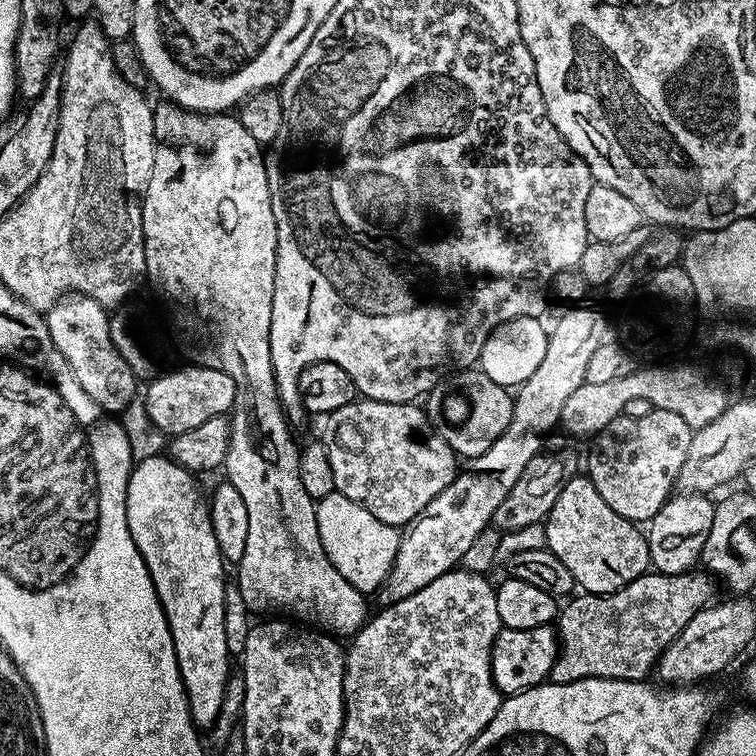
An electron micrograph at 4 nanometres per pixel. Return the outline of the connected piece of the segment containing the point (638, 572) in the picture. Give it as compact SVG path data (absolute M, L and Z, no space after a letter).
M577 474L570 482L566 482L562 494L558 494L558 502L554 502L543 527L546 548L557 556L566 569L570 570L575 583L585 593L601 596L607 592L622 590L622 586L634 582L634 578L643 576L645 572L649 571L647 535L641 529L639 532L636 529L639 527L633 521L622 518L617 512L610 510L610 506L606 506L602 494L598 494L594 482L589 480L587 475Z

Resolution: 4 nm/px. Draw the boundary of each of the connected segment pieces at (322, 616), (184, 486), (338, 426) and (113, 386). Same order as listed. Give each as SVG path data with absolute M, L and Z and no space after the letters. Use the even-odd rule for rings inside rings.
M163 102L156 104L152 117L154 118L154 134L156 135L156 153L154 154L154 170L148 179L148 188L142 197L142 230L144 231L144 266L147 279L153 280L162 291L168 295L170 303L176 307L176 324L180 327L180 336L188 343L192 351L191 359L197 364L205 364L214 370L222 370L222 374L230 374L234 378L236 400L232 404L230 413L230 442L226 450L226 458L222 465L227 483L238 490L242 503L246 506L246 515L249 518L248 532L246 533L246 550L242 553L240 563L235 565L234 582L242 590L242 602L246 602L249 612L253 614L267 614L272 618L291 618L304 626L311 626L333 638L351 638L364 627L369 619L368 604L365 593L360 592L330 562L326 550L322 546L322 538L318 534L318 518L316 517L317 501L306 494L302 486L302 474L298 474L300 448L292 437L293 429L284 415L284 408L280 405L276 375L270 358L270 314L272 313L272 295L274 294L274 270L276 269L276 247L278 246L278 230L274 226L274 210L270 198L270 186L266 174L266 156L262 145L250 138L246 126L242 126L239 118L232 114L219 112L190 112L179 104Z
M164 454L146 458L145 461L137 463L128 479L126 522L130 526L134 546L138 546L146 562L148 573L154 582L154 590L168 619L192 722L197 729L208 730L211 729L222 710L230 675L230 668L228 668L230 653L226 646L226 629L222 619L222 614L226 610L224 597L226 561L224 555L218 550L218 538L214 538L209 501L200 493L196 480L197 477L193 473L187 472L175 460Z
M357 398L327 413L322 443L330 454L336 491L358 502L378 522L406 526L458 474L458 457L428 421L419 403L395 404Z
M70 292L47 309L46 323L54 346L58 346L62 358L66 358L74 370L78 386L94 398L103 412L120 414L137 399L138 379L111 341L109 317L104 305L94 302L94 298L81 292Z

